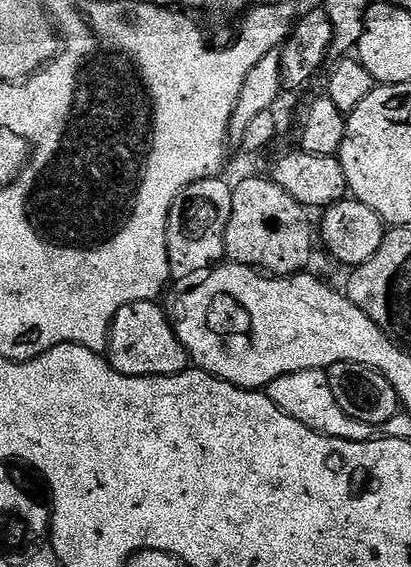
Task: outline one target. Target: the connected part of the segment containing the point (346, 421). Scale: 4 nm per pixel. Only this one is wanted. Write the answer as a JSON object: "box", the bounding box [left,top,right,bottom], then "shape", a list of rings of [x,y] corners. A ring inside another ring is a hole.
{"box":[267,368,374,442],"shape":[[[308,368],[302,372],[277,376],[268,384],[267,395],[271,398],[271,402],[275,402],[275,406],[279,410],[283,410],[283,414],[295,418],[295,422],[307,426],[312,432],[318,432],[321,436],[354,440],[355,442],[374,439],[374,425],[359,422],[355,418],[343,414],[339,402],[335,402],[335,394],[331,394],[328,371]]]}

